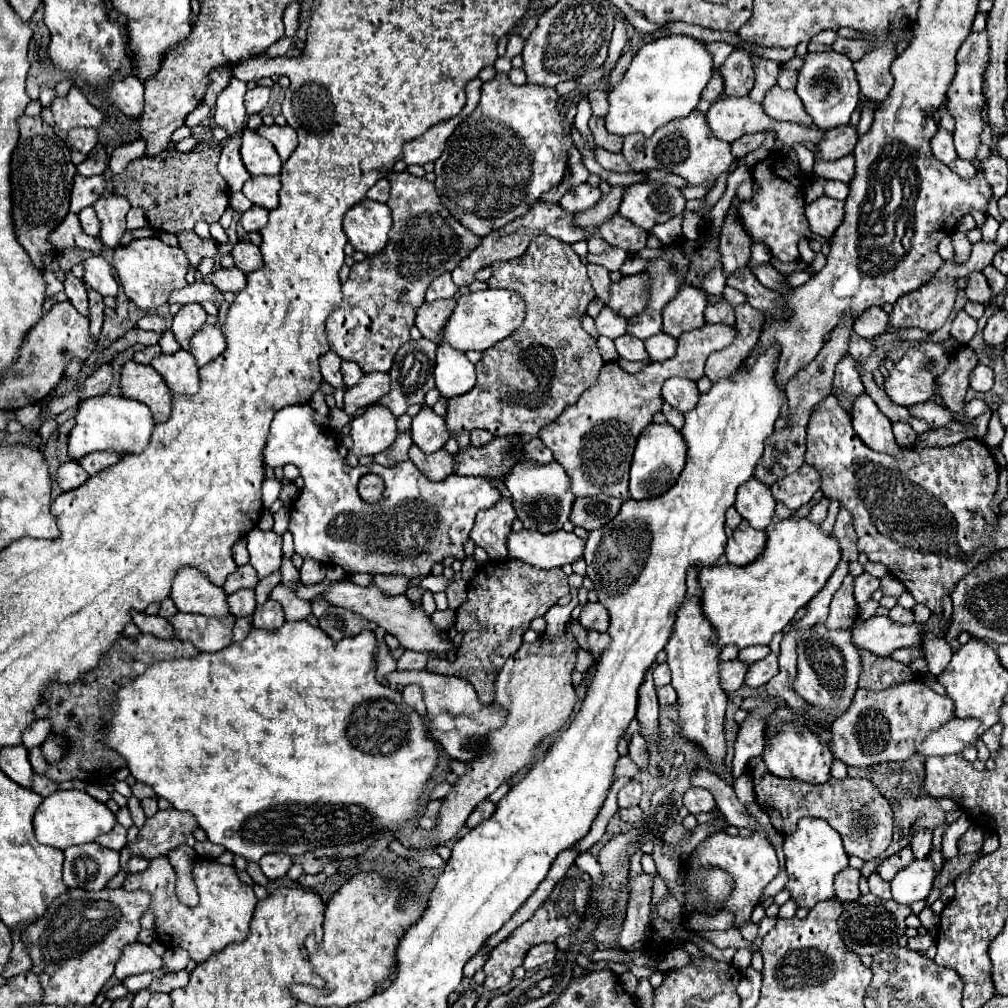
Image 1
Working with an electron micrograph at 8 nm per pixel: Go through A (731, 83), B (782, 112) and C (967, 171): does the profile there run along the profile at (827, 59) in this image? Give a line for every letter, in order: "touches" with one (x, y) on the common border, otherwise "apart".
A: apart
B: touches (805, 108)
C: apart

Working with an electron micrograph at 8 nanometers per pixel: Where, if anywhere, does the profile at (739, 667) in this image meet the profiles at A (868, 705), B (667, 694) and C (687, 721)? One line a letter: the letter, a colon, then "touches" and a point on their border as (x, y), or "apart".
A: apart
B: apart
C: touches (719, 680)

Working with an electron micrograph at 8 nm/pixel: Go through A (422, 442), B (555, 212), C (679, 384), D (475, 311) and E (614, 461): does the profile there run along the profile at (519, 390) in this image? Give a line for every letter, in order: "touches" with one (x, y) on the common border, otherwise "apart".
A: touches (446, 427)
B: touches (529, 244)
C: apart
D: touches (524, 312)
E: touches (572, 403)

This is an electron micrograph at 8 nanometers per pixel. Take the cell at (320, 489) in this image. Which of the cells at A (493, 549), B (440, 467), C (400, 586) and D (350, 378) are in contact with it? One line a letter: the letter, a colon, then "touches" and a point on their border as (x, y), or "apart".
A: touches (480, 511)
B: touches (425, 474)
C: touches (394, 574)
D: apart

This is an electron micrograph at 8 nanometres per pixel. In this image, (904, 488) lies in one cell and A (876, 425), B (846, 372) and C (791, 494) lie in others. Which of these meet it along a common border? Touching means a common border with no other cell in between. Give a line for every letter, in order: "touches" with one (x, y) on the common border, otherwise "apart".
A: touches (867, 445)
B: touches (839, 403)
C: touches (817, 472)

